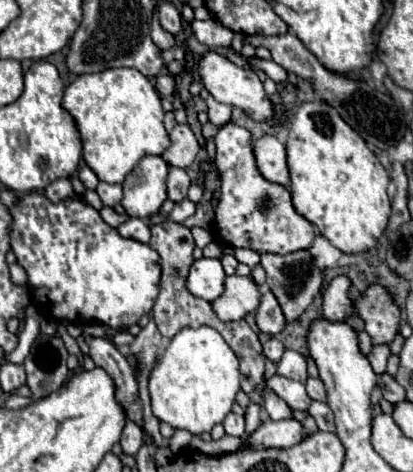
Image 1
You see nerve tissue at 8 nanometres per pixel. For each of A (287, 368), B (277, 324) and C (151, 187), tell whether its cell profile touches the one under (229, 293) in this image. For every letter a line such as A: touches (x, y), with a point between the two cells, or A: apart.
A: apart
B: touches (259, 300)
C: apart

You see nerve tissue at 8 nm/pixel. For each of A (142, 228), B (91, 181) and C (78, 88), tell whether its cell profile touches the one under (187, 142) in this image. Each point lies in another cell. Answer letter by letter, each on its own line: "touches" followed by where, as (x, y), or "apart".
A: apart
B: apart
C: touches (169, 143)

